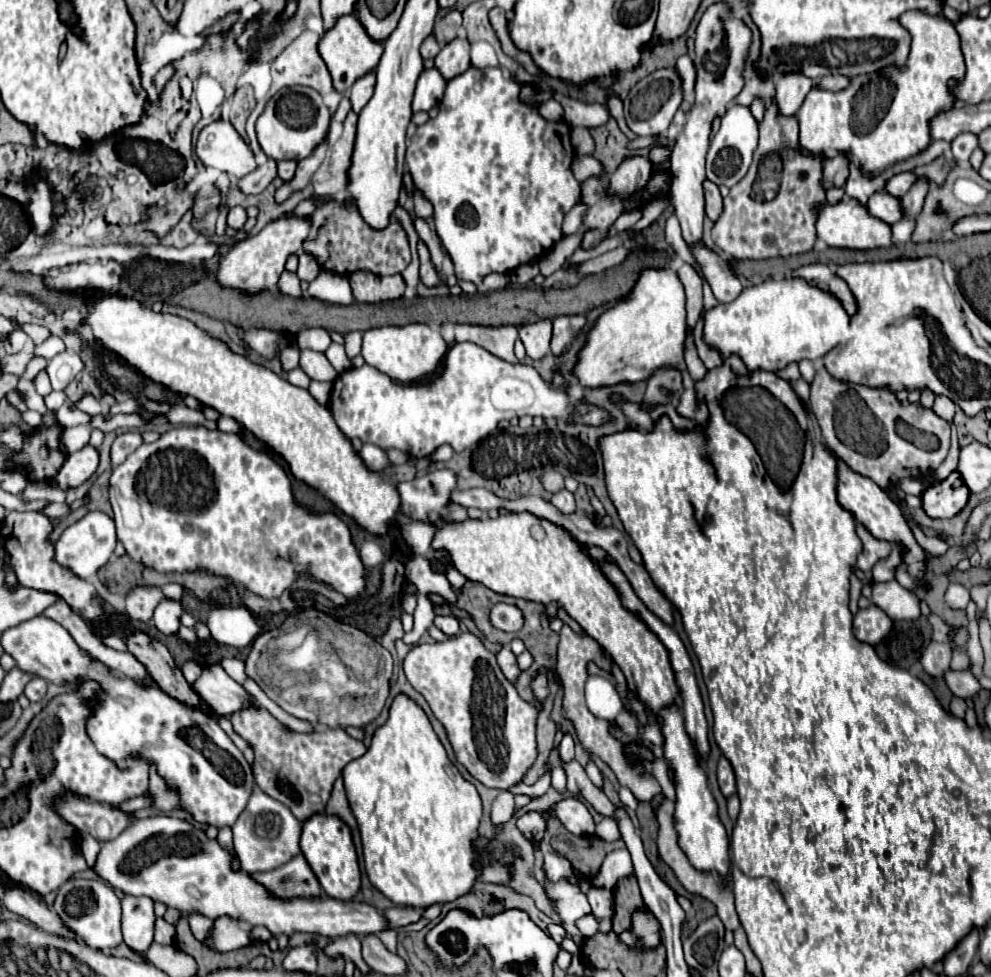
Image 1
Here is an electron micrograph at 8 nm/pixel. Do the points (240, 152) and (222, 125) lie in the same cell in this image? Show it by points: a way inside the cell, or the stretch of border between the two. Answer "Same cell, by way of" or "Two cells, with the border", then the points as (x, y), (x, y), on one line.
Same cell, by way of (230, 139)

